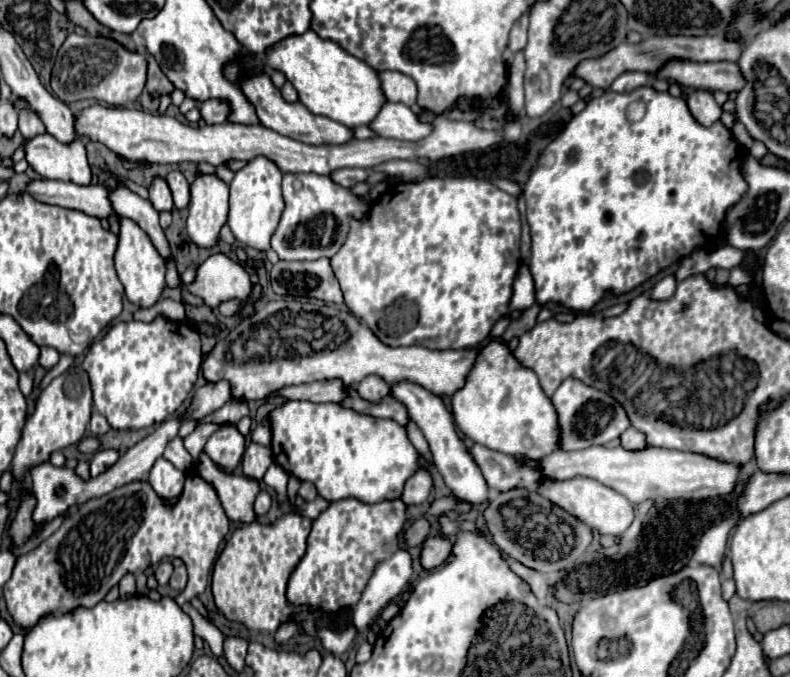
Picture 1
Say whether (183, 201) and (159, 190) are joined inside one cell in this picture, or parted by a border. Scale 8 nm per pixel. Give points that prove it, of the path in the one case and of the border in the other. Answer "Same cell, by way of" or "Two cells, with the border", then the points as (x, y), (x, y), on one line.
Two cells, with the border (165, 177), (165, 180), (167, 181), (167, 184), (169, 184), (169, 188), (172, 192), (174, 209)

